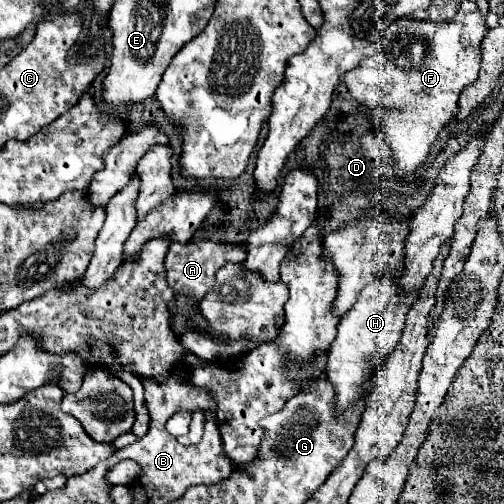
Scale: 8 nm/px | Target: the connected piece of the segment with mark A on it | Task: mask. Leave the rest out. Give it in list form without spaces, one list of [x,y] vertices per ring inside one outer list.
[[[192,239],[184,245],[172,245],[168,249],[168,255],[166,255],[166,261],[164,261],[164,267],[168,271],[168,283],[172,285],[174,289],[174,297],[178,301],[178,305],[182,307],[182,313],[178,317],[172,319],[172,329],[182,335],[184,331],[188,331],[186,323],[190,319],[190,313],[188,313],[188,297],[196,297],[198,301],[212,289],[214,285],[214,275],[220,267],[224,267],[224,263],[238,263],[238,261],[244,261],[244,249],[236,243],[224,243],[224,241],[214,241],[214,239]]]

